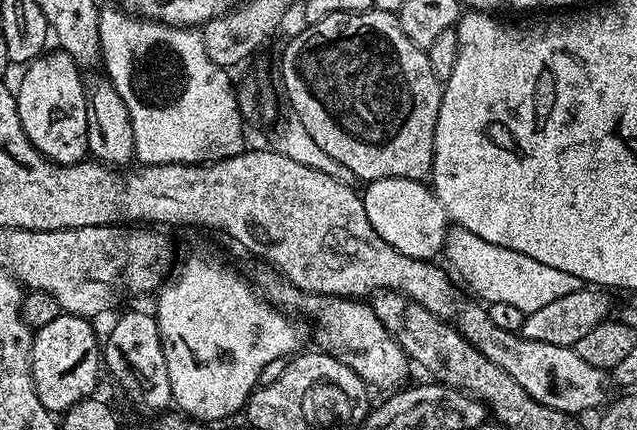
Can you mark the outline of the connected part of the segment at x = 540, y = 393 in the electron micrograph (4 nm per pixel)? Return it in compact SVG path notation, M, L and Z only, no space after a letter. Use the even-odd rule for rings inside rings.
M480 302L475 303L465 310L464 317L461 318L460 324L458 323L460 335L478 348L488 360L493 360L502 371L509 372L514 382L518 382L518 386L522 386L522 390L526 390L526 394L530 394L532 400L544 404L547 408L569 414L588 412L591 408L600 408L607 402L609 373L605 369L590 366L590 362L582 362L582 358L578 358L575 347L563 348L558 345L548 345L546 342L525 340L519 335L498 330L494 322L490 322L485 305Z

